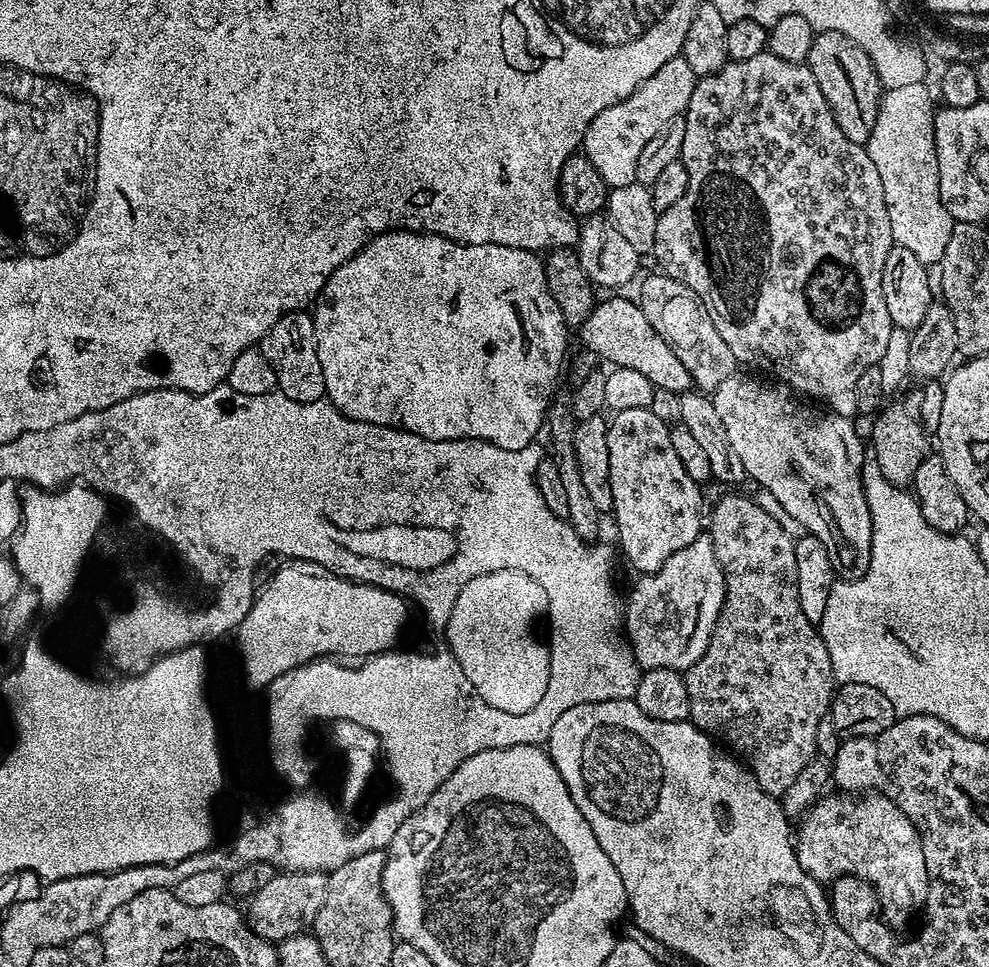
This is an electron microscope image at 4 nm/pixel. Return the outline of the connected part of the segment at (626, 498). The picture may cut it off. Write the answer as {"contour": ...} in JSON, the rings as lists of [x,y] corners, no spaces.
{"contour":[[[649,408],[642,409],[622,409],[617,411],[611,417],[608,425],[608,445],[610,446],[610,490],[612,491],[612,512],[616,516],[616,528],[620,531],[620,548],[624,551],[624,556],[637,568],[637,573],[647,574],[656,572],[662,566],[662,562],[666,562],[666,558],[670,558],[670,554],[674,554],[678,550],[682,550],[682,546],[690,546],[690,542],[694,542],[694,538],[698,538],[702,534],[700,528],[700,511],[704,508],[704,496],[701,485],[694,482],[694,478],[690,478],[690,474],[686,474],[686,469],[682,467],[682,462],[678,462],[678,454],[674,454],[674,446],[670,442],[669,425],[662,422],[662,418],[654,418],[654,414]]]}

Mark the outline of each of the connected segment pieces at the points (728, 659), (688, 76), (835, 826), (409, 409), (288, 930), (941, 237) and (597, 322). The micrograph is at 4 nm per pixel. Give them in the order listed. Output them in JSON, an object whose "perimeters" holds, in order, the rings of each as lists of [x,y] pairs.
{"perimeters":[[[[724,496],[712,508],[710,535],[714,554],[718,558],[718,566],[722,566],[724,575],[724,605],[712,635],[707,637],[699,658],[688,667],[687,672],[683,673],[686,694],[690,696],[690,720],[707,736],[712,737],[713,741],[719,742],[725,749],[731,750],[737,757],[742,758],[748,771],[752,773],[758,786],[762,786],[762,790],[766,790],[766,794],[780,798],[783,797],[786,790],[790,790],[790,782],[794,782],[794,778],[798,778],[798,774],[802,774],[805,766],[817,755],[815,739],[818,722],[832,707],[832,693],[836,691],[838,681],[834,674],[834,666],[830,666],[830,654],[826,651],[826,642],[822,642],[817,625],[811,624],[806,618],[806,614],[802,614],[802,606],[798,602],[798,586],[796,585],[794,540],[793,537],[788,537],[787,530],[762,505],[755,504],[750,497]]],[[[683,55],[670,58],[670,62],[666,62],[662,70],[654,70],[654,74],[646,78],[646,82],[642,82],[634,94],[602,110],[602,114],[590,122],[584,132],[582,155],[592,163],[594,170],[598,170],[598,174],[602,174],[609,189],[636,183],[638,157],[642,155],[646,142],[650,142],[658,130],[683,117],[697,79],[694,70],[690,70],[690,62],[686,62]]],[[[825,794],[804,813],[798,824],[798,831],[794,836],[794,847],[796,849],[796,857],[802,866],[802,870],[806,870],[806,874],[810,874],[810,878],[814,878],[819,882],[831,882],[837,880],[839,876],[856,876],[859,880],[866,880],[872,885],[876,891],[876,901],[880,903],[880,911],[885,920],[893,929],[901,930],[912,919],[921,915],[924,907],[924,901],[928,899],[928,875],[926,874],[926,854],[922,854],[922,842],[920,835],[916,833],[916,827],[910,822],[910,818],[906,818],[906,814],[902,814],[902,810],[894,801],[879,794]]],[[[383,232],[375,236],[361,252],[354,254],[354,258],[338,266],[334,274],[330,274],[315,301],[315,308],[316,312],[311,313],[311,318],[318,342],[318,362],[322,362],[322,378],[326,378],[326,398],[346,419],[400,428],[431,440],[488,440],[494,446],[511,452],[533,444],[536,435],[545,427],[548,405],[554,396],[552,387],[564,364],[570,328],[564,322],[558,302],[554,302],[550,294],[544,261],[537,253],[497,244],[459,244],[429,232]]],[[[286,872],[272,874],[257,890],[248,904],[246,922],[262,939],[269,942],[283,942],[291,936],[307,933],[322,902],[326,898],[327,875],[323,872]]],[[[927,83],[914,86],[894,86],[881,95],[878,106],[878,118],[874,118],[874,130],[866,145],[870,162],[878,169],[878,178],[882,178],[882,194],[886,194],[886,214],[890,214],[890,230],[896,244],[906,246],[925,266],[939,265],[942,254],[952,237],[953,218],[946,210],[938,190],[938,154],[934,142],[934,118],[937,105],[932,105],[932,96],[928,93]]],[[[608,297],[601,299],[578,326],[578,332],[581,342],[590,351],[610,362],[609,365],[641,372],[655,388],[682,394],[693,387],[686,366],[682,365],[673,348],[647,321],[639,303],[633,300]]]]}

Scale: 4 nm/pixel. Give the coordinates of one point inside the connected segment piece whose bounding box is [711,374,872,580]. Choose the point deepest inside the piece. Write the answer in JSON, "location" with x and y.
{"location":[811,462]}

